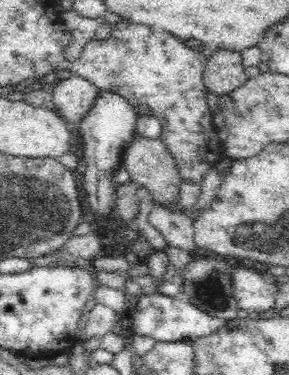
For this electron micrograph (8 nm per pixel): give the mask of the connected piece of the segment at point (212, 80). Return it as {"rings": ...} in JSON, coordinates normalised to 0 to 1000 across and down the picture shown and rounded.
{"rings":[[[744,125],[744,141],[716,160],[702,192],[702,221],[720,245],[751,256],[792,251],[848,224],[855,211],[837,147],[806,133]]]}

